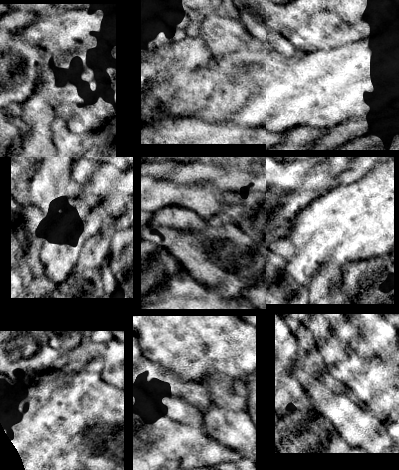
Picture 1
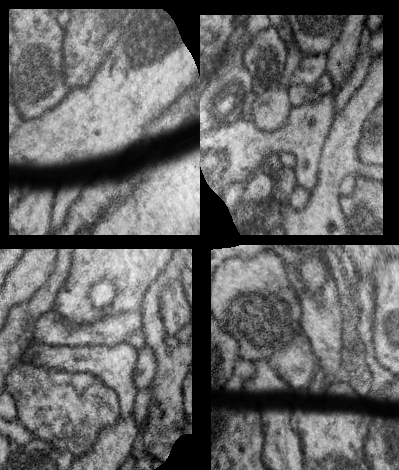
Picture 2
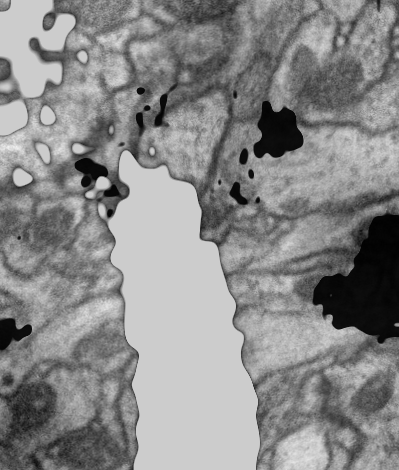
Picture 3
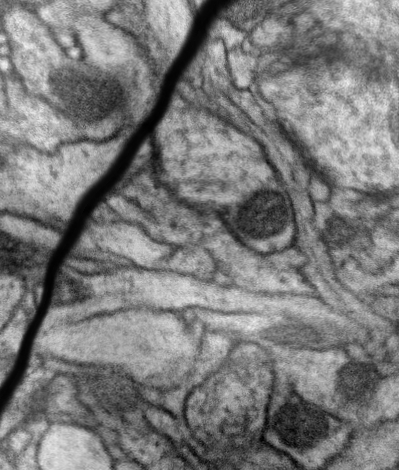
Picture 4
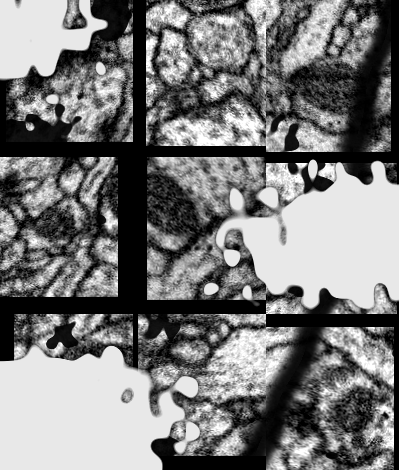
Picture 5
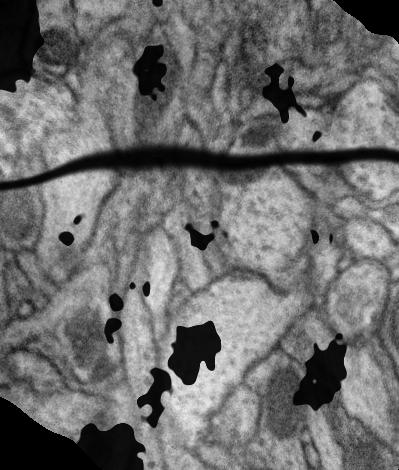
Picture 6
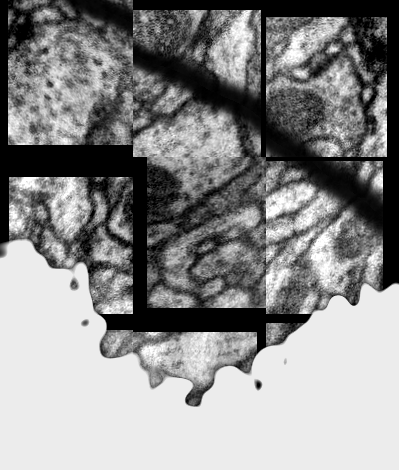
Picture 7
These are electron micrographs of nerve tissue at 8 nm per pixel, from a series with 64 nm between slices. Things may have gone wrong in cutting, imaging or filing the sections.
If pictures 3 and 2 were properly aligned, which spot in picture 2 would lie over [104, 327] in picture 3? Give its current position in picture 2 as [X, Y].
[362, 125]

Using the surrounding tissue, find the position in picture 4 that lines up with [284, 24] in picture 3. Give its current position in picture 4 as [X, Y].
[156, 43]

